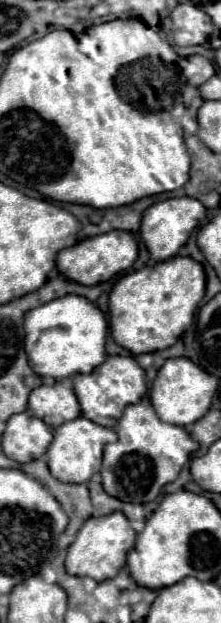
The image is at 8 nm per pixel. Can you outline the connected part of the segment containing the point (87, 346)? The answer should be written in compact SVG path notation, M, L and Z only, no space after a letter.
M65 295L25 313L25 353L31 369L55 381L77 373L91 373L107 359L107 321L101 309L81 295Z

